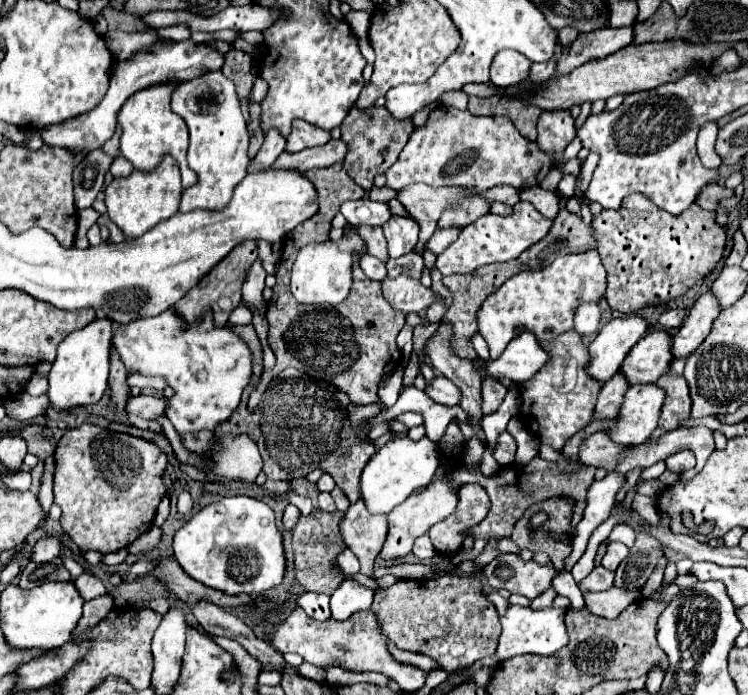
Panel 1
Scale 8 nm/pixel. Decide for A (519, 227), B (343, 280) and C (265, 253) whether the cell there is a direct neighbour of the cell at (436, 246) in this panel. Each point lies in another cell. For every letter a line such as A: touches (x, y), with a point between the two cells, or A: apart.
A: touches (452, 242)
B: apart
C: apart

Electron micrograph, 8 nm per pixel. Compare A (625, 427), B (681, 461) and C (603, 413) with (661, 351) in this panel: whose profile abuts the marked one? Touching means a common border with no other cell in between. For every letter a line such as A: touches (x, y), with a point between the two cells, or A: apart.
A: touches (642, 384)
B: apart
C: touches (624, 377)

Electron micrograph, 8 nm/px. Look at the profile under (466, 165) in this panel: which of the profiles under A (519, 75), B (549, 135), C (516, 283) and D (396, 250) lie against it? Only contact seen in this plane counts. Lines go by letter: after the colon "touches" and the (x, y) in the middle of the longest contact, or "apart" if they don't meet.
A: apart
B: touches (545, 152)
C: apart
D: apart

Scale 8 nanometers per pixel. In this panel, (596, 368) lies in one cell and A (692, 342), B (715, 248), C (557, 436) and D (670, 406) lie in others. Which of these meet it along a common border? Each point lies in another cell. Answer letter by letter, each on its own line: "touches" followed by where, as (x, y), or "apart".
A: apart
B: touches (633, 312)
C: touches (588, 366)
D: apart

